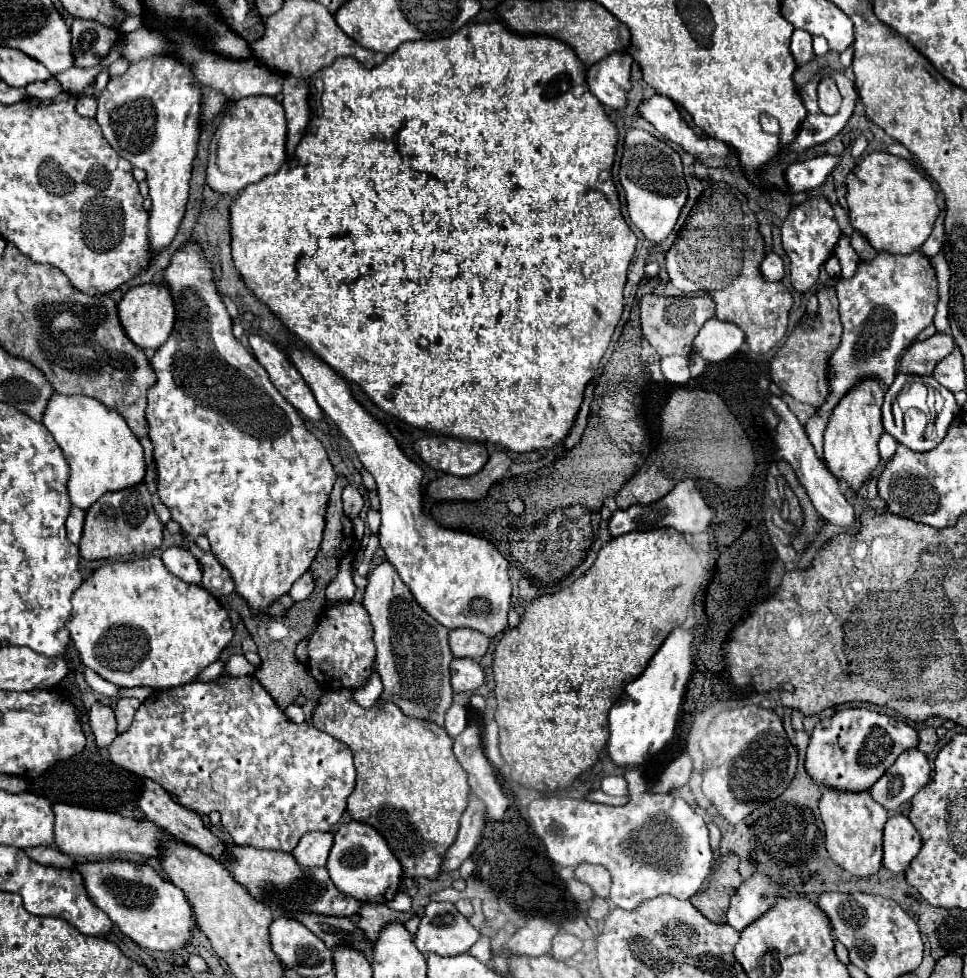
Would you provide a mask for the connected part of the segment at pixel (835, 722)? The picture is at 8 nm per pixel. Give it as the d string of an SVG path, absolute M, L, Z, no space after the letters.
M847 708L829 718L821 718L815 724L815 730L813 730L813 734L809 738L809 746L807 746L805 768L807 768L807 774L811 774L813 782L819 788L863 792L863 790L869 790L869 786L873 786L885 774L885 770L893 766L893 762L899 758L899 754L903 754L905 750L917 748L917 744L919 744L919 734L907 722L893 720L887 715L877 714L877 712L871 712L865 708Z

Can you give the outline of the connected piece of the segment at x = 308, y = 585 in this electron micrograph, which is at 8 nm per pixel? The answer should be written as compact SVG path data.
M307 570L307 574L303 574L303 576L293 584L293 588L289 590L289 596L291 596L295 602L299 602L299 600L305 600L311 592L313 592L313 576L311 576L311 572Z

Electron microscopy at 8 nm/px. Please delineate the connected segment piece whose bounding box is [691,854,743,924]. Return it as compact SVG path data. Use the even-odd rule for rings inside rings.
M725 854L713 864L713 872L709 874L709 882L705 882L699 892L691 898L691 904L711 922L723 924L729 898L735 894L743 878L737 872L739 858L735 854Z

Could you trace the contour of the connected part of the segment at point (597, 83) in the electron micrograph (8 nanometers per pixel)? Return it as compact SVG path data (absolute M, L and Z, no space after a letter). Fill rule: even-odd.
M613 52L607 58L591 64L587 68L585 80L591 94L609 108L625 108L633 58L627 52Z

